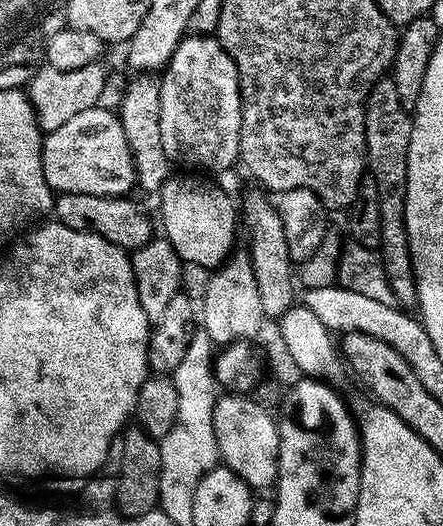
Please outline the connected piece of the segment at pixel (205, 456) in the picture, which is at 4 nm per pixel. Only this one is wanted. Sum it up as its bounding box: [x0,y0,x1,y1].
[160,348,219,473]

